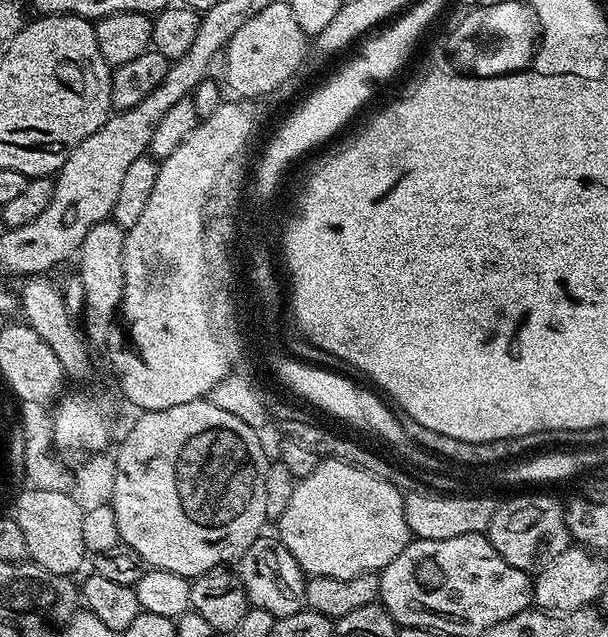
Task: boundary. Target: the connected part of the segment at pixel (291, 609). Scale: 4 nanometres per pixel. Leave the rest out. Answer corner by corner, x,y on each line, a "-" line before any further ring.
262,536
254,540
250,548
246,548
246,552
238,559
238,573
248,593
249,603
270,612
279,620
286,616
294,616
299,610
305,609
306,575
298,560
290,556
290,548
281,544
279,537
268,537

